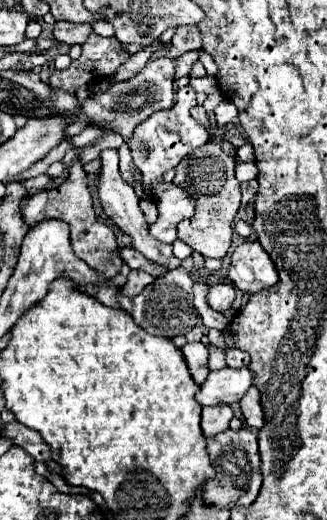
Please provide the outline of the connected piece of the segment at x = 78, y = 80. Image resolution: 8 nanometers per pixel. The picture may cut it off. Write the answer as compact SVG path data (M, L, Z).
M91 32L83 44L81 58L73 60L67 70L51 72L49 88L75 94L79 86L93 86L97 78L113 74L129 56L117 38L103 38Z

